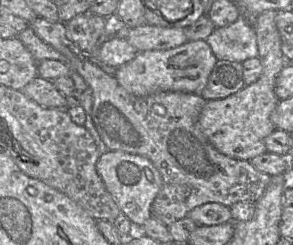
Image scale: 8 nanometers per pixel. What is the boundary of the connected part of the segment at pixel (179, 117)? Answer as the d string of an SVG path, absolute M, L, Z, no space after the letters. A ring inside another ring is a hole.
M37 17L28 22L29 27L44 42L51 45L66 59L71 70L76 71L92 91L91 116L93 124L104 144L110 151L123 151L144 156L158 169L162 177L162 189L153 202L151 213L166 226L188 217L196 207L207 203L220 203L231 207L238 202L256 203L265 193L272 177L258 171L250 161L237 160L220 153L201 130L199 117L206 100L200 95L186 92L156 92L147 96L136 96L127 92L114 75L105 73L69 37L65 23L51 23Z

